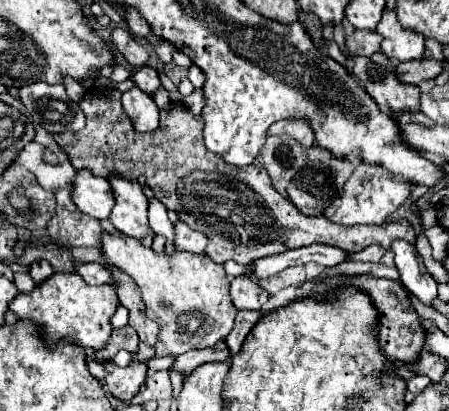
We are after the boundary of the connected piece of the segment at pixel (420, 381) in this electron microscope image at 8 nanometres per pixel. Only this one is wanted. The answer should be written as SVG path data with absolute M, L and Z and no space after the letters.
M412 376L406 380L406 388L412 392L412 394L420 394L422 388L426 388L430 384L430 380L426 376Z

